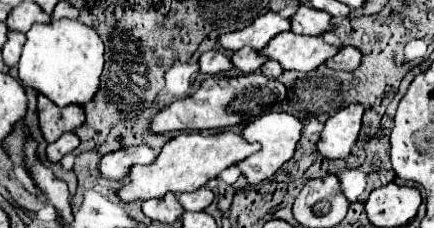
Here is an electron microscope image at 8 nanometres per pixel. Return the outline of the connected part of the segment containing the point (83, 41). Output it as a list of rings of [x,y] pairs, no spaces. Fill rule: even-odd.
[[[53,18],[47,24],[33,24],[25,36],[27,42],[19,60],[19,80],[25,86],[31,86],[37,92],[45,94],[57,106],[83,106],[95,96],[99,88],[99,76],[103,70],[105,46],[91,26],[85,26],[79,20]]]

